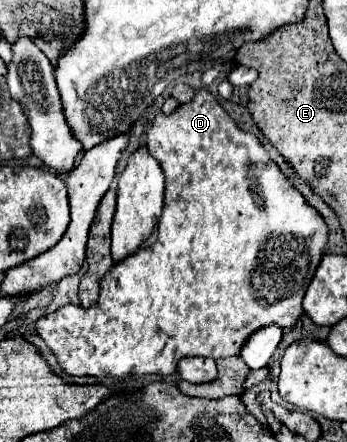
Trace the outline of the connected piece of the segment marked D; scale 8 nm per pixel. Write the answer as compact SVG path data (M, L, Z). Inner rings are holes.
M201 88L195 92L193 100L187 104L177 106L177 110L169 116L165 114L157 114L155 120L151 122L151 128L147 132L147 148L149 152L161 162L161 168L165 172L165 206L163 206L163 214L161 220L157 224L157 242L151 248L143 248L137 250L133 254L129 254L123 262L117 262L103 278L99 284L99 300L95 306L91 308L83 308L83 306L61 306L59 310L47 314L45 318L39 318L35 322L35 330L37 334L51 346L51 350L55 352L59 364L65 368L67 374L93 374L93 376L127 376L129 372L133 374L171 374L177 372L177 360L181 360L183 356L209 356L209 358L225 358L225 356L237 356L237 350L241 348L241 342L245 342L245 338L249 338L249 334L253 334L253 330L259 330L261 326L281 326L281 328L289 328L293 326L299 316L303 314L303 294L307 290L307 286L311 284L311 278L317 272L317 266L321 262L323 256L323 248L327 244L329 238L329 228L325 224L325 220L321 218L321 214L303 198L303 194L293 188L289 176L285 176L281 172L281 168L269 158L269 154L265 152L261 140L251 134L241 130L235 120L223 110L223 106L217 102L217 98ZM233 226L237 226L237 230L245 230L245 234L241 234L241 242L237 242L237 258L233 258Z

